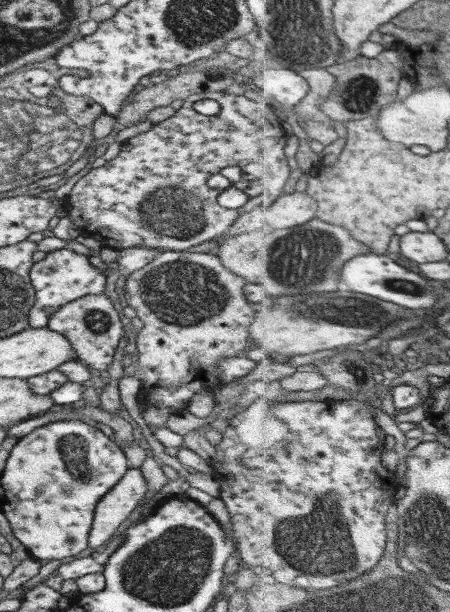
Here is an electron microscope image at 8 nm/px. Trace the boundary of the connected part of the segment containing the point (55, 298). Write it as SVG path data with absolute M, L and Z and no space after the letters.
M68 248L51 251L43 260L34 262L29 271L29 278L36 293L35 305L30 309L30 328L33 329L47 327L49 317L45 313L45 308L57 310L88 295L103 295L110 292L111 284L104 271L90 263L89 256Z

